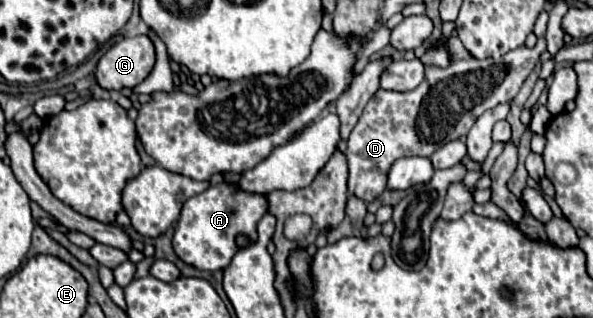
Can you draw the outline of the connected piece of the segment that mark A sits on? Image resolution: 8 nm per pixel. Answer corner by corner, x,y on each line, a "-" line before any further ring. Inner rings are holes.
217,183
203,193
185,201
181,217
173,235
175,253
189,265
205,271
225,269
233,255
239,251
237,237
245,235
251,243
257,241
257,223
267,213
265,195
245,193
235,183

